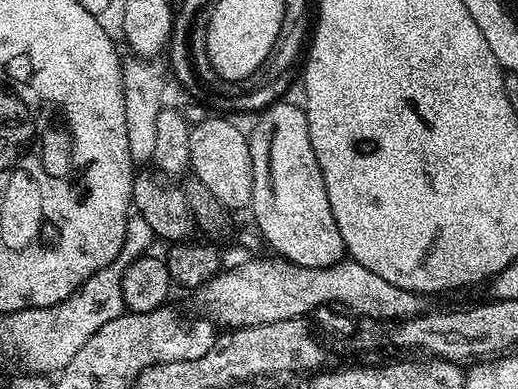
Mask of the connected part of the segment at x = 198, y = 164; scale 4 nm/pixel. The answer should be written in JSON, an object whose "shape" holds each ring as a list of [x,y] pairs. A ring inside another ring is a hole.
{"shape":[[[211,114],[196,123],[189,134],[189,168],[194,176],[217,197],[228,210],[243,208],[255,192],[255,164],[251,161],[251,144],[231,118]]]}

